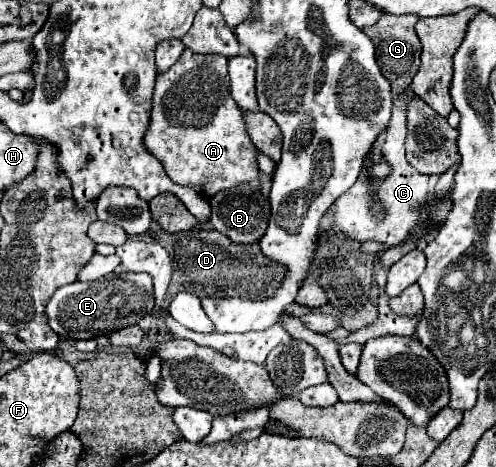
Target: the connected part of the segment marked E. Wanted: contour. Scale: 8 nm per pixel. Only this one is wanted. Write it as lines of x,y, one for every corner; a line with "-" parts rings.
109,274
95,282
73,282
59,288
47,304
47,316
49,326
59,336
97,338
137,324
153,310
153,300
153,280
149,274

